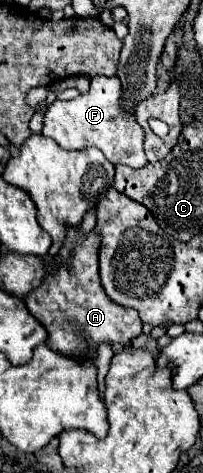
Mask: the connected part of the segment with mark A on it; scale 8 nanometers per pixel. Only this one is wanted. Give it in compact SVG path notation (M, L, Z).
M70 228L68 238L66 238L64 246L60 248L60 254L54 258L56 266L50 272L46 272L40 288L36 288L34 292L30 292L24 298L32 316L36 316L36 320L40 320L44 324L44 328L48 330L48 340L46 340L48 348L62 356L72 356L72 358L82 358L82 360L88 358L88 346L84 342L88 338L96 346L102 342L126 346L128 342L132 342L136 336L142 334L142 322L138 318L138 312L132 308L114 304L104 292L104 288L100 284L100 276L98 276L98 246L100 246L100 236L94 230L88 236L78 236L78 228Z

